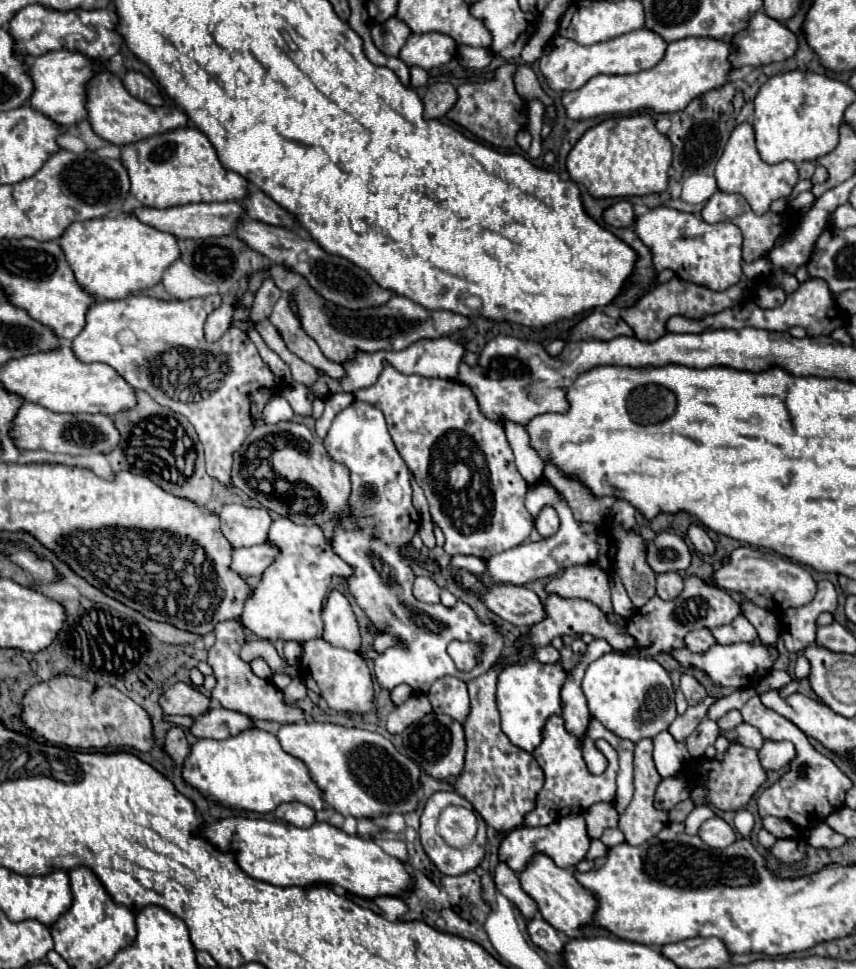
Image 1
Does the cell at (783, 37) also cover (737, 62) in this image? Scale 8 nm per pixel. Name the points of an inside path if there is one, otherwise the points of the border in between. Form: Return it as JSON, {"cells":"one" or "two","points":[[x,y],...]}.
{"cells":"one","points":[[760,48]]}

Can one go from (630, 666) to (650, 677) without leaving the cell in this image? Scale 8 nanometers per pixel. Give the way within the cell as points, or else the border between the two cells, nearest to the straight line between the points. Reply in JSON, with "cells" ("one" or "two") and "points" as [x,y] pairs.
{"cells":"one","points":[[645,681]]}

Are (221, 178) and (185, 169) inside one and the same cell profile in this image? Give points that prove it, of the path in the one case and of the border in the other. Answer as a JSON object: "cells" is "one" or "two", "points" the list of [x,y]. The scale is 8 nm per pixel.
{"cells":"one","points":[[215,182]]}

